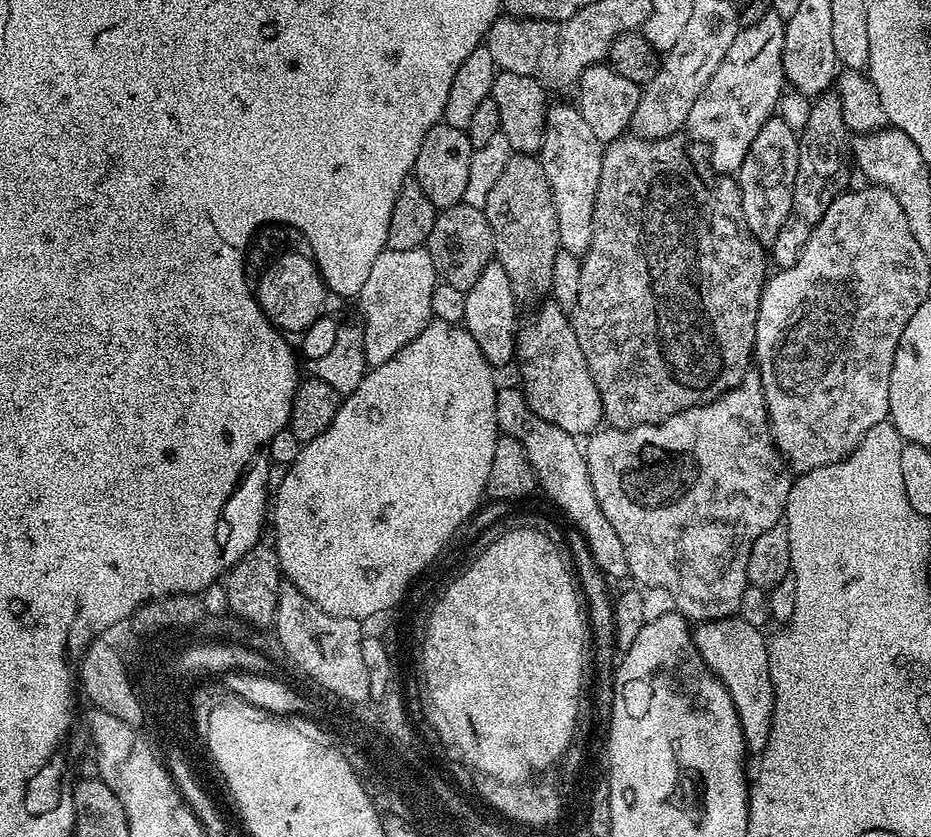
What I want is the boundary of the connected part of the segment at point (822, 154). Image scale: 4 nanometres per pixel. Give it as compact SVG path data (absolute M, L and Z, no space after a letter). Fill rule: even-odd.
M836 91L821 92L811 104L812 109L804 120L804 129L801 127L798 132L800 149L798 174L794 178L792 211L806 223L816 226L823 221L826 210L830 210L830 206L841 199L840 191L848 184L850 133L844 126L842 102Z

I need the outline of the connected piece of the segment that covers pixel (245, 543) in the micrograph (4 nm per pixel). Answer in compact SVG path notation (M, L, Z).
M249 454L248 460L240 463L231 487L225 488L223 503L220 504L215 518L213 535L221 562L235 562L260 541L266 528L266 513L270 508L270 484L268 488L268 468L270 461L264 454Z

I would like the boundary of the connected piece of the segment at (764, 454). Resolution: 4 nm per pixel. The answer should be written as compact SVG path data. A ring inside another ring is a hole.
M749 374L737 388L731 388L717 400L710 400L693 408L684 408L657 424L635 424L633 428L601 427L587 437L586 443L582 449L590 486L593 487L593 493L602 508L602 514L606 516L610 525L614 526L615 533L622 542L626 552L626 562L629 563L629 577L632 580L636 579L640 584L645 584L648 588L661 588L676 603L673 604L675 611L690 622L725 620L728 616L736 616L740 611L742 594L750 587L746 574L750 546L754 546L754 538L758 538L762 530L770 530L770 526L781 523L793 482L793 477L786 471L785 461L770 435L768 411L760 389L760 377Z

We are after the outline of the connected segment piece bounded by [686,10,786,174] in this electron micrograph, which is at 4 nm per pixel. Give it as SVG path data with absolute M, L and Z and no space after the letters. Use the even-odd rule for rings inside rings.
M773 10L766 18L754 22L754 26L740 28L730 50L726 50L726 58L722 58L718 70L714 70L710 82L706 82L694 106L690 106L686 125L689 133L720 132L716 136L717 152L711 153L710 160L725 174L739 169L740 161L750 150L750 142L754 142L754 134L777 111L780 91L786 88L782 66L785 23L785 17Z

